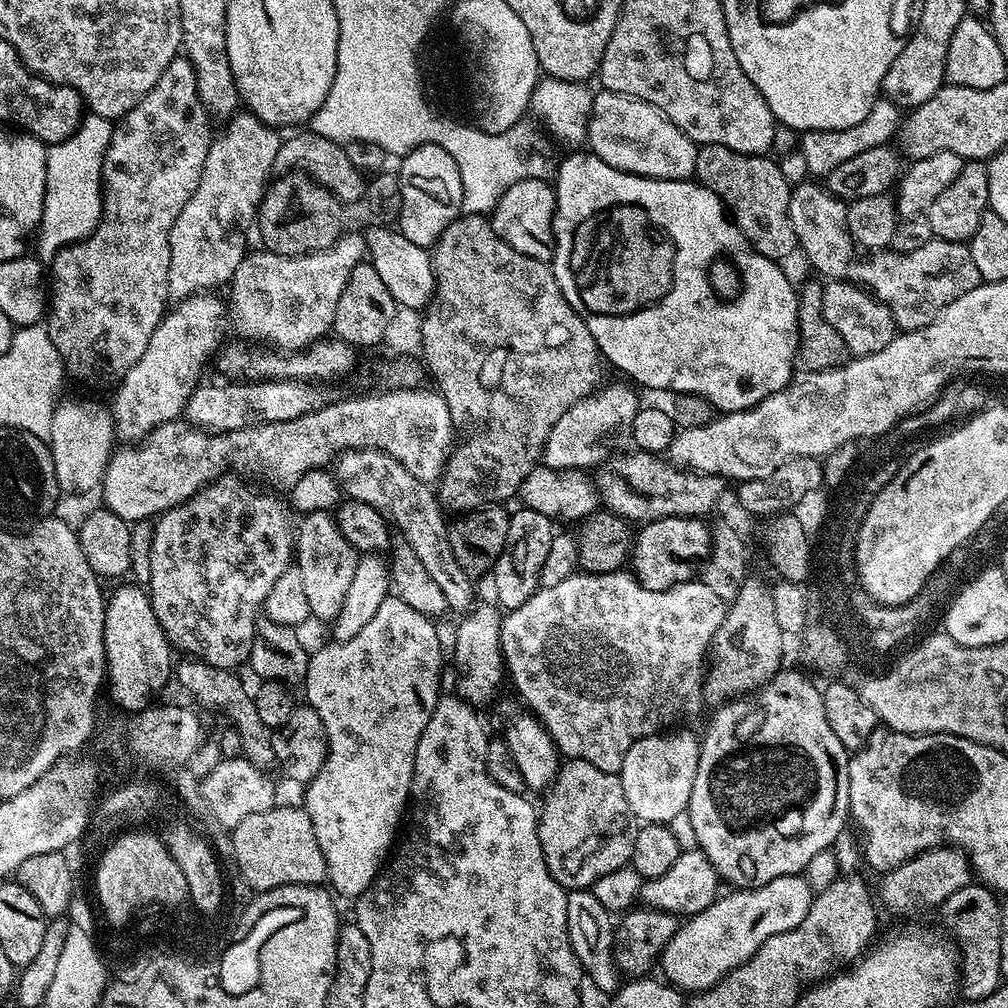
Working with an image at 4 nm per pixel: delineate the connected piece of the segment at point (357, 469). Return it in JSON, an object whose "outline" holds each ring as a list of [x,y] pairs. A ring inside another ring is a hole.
{"outline":[[[372,448],[341,453],[334,464],[334,477],[345,497],[366,502],[389,518],[395,529],[412,546],[426,572],[434,578],[453,613],[463,614],[471,610],[477,599],[476,588],[472,585],[475,583],[473,577],[462,570],[455,559],[454,550],[450,548],[448,522],[444,520],[446,514],[431,485],[415,478],[397,459]]]}

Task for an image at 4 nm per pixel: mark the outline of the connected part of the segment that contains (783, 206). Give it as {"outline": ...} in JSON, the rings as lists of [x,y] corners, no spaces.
{"outline":[[[702,144],[696,149],[695,179],[705,184],[714,194],[718,194],[728,215],[732,217],[732,223],[748,239],[755,252],[771,260],[784,262],[798,248],[794,226],[790,226],[788,217],[793,185],[788,184],[783,170],[772,158],[768,154],[751,156],[738,154],[726,146]]]}

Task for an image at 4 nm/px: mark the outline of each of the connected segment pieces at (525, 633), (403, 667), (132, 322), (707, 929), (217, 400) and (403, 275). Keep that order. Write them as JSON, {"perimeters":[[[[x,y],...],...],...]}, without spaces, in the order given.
{"perimeters":[[[[628,570],[606,574],[584,572],[574,574],[549,588],[537,588],[536,593],[529,600],[522,602],[522,606],[511,609],[500,621],[500,649],[504,655],[504,667],[510,677],[510,684],[512,680],[513,686],[516,687],[515,695],[527,705],[532,715],[551,734],[556,744],[556,751],[561,757],[569,760],[585,760],[598,766],[598,770],[619,773],[622,762],[626,760],[626,750],[630,750],[630,746],[634,746],[636,740],[641,740],[644,736],[655,736],[679,725],[676,724],[679,720],[684,719],[691,712],[698,711],[701,705],[705,705],[706,657],[709,655],[718,626],[722,626],[725,611],[724,600],[704,585],[700,578],[688,580],[685,584],[679,584],[670,590],[646,590],[646,586],[639,584]]],[[[389,594],[373,618],[362,630],[358,631],[349,641],[329,642],[325,648],[313,651],[308,657],[308,669],[302,685],[307,707],[312,708],[322,718],[324,733],[328,739],[328,753],[324,759],[322,770],[318,770],[316,777],[303,789],[304,800],[302,807],[306,814],[310,814],[310,822],[314,826],[314,838],[318,838],[318,846],[322,846],[322,858],[326,858],[328,867],[327,883],[332,884],[331,891],[337,897],[352,896],[358,898],[376,880],[377,874],[384,867],[397,839],[398,829],[406,816],[406,805],[412,794],[412,775],[414,774],[414,754],[418,750],[418,738],[422,738],[422,730],[426,730],[426,722],[430,722],[430,714],[434,714],[434,706],[440,701],[440,668],[445,667],[442,654],[439,653],[438,637],[435,633],[436,625],[433,617],[419,613],[408,606],[402,598]]],[[[176,56],[170,66],[154,82],[146,98],[121,119],[115,121],[110,146],[100,167],[102,211],[100,221],[85,240],[68,244],[50,261],[50,307],[46,327],[54,350],[64,363],[69,377],[84,384],[116,386],[150,343],[150,336],[169,307],[170,230],[182,214],[182,206],[190,202],[190,194],[198,190],[202,166],[214,139],[213,121],[198,98],[198,82],[188,57]]],[[[799,873],[774,878],[773,881],[762,885],[762,887],[735,889],[729,893],[726,896],[717,897],[717,900],[706,910],[683,921],[677,927],[674,938],[664,947],[658,964],[660,971],[663,972],[661,975],[673,987],[692,994],[712,988],[726,973],[745,964],[761,948],[767,938],[785,933],[786,930],[792,930],[798,926],[809,913],[814,895],[808,880]]],[[[263,380],[253,382],[201,383],[189,396],[183,419],[202,432],[233,432],[270,422],[290,422],[323,408],[326,397],[312,382],[299,380]]],[[[372,226],[369,232],[363,233],[366,245],[366,260],[378,270],[378,278],[390,290],[394,302],[401,309],[417,308],[423,310],[428,307],[432,295],[436,292],[436,279],[432,269],[432,258],[429,249],[414,246],[410,238],[403,236],[392,226]]]]}

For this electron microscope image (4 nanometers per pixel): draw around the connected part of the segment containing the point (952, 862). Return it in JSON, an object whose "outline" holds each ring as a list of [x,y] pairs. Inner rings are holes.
{"outline":[[[941,846],[919,852],[912,860],[902,862],[883,873],[879,880],[878,900],[881,905],[884,903],[896,916],[920,916],[931,908],[932,911],[939,909],[946,902],[946,898],[950,898],[950,894],[955,894],[957,890],[962,890],[962,886],[973,883],[974,873],[972,861],[961,848]]]}

